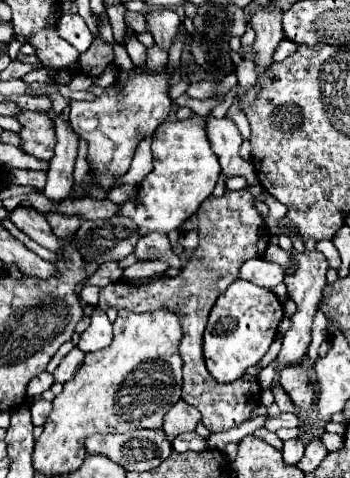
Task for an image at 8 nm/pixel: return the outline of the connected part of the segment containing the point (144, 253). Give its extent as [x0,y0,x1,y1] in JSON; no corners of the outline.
[134,233,180,269]

